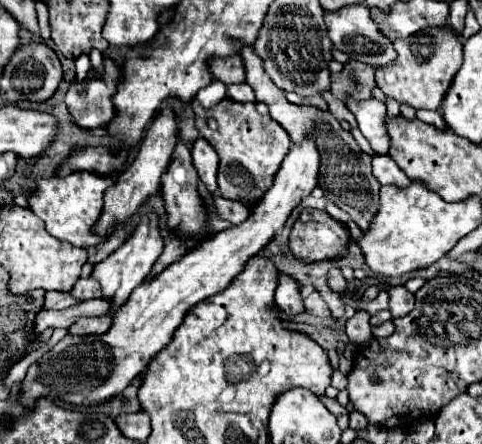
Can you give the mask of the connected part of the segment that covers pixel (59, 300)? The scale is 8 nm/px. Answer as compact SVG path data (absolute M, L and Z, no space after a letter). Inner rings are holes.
M47 293L45 295L45 309L67 309L77 305L79 299L75 299L71 293Z

